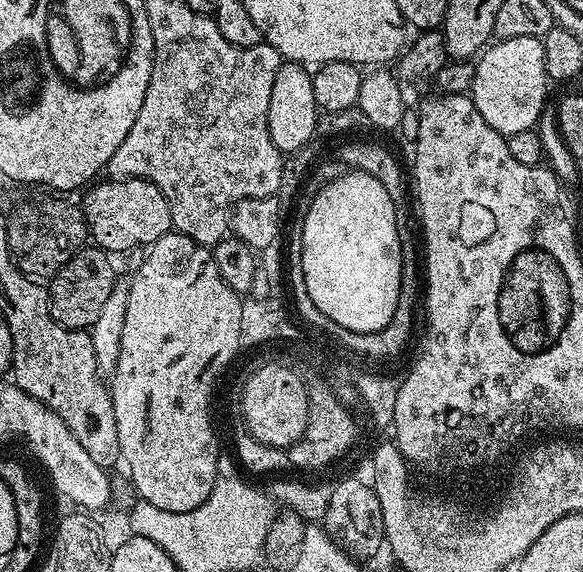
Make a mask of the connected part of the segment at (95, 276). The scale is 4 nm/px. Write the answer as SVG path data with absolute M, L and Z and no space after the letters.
M84 247L50 278L47 285L48 312L57 324L69 330L92 328L108 294L117 283L109 259L110 256L101 248Z

